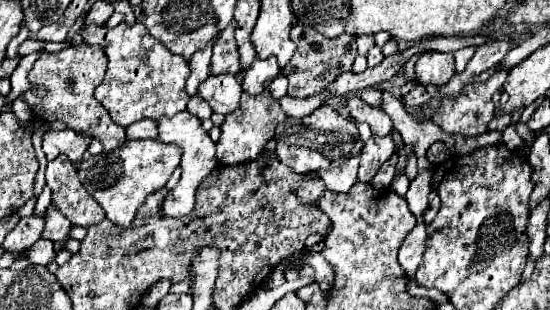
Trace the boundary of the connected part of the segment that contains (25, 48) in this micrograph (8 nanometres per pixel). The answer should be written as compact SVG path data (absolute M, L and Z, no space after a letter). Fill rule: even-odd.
M31 37L29 39L25 39L21 45L19 45L19 55L31 55L31 53L37 53L37 51L41 51L45 47L45 43L43 41L33 41Z

